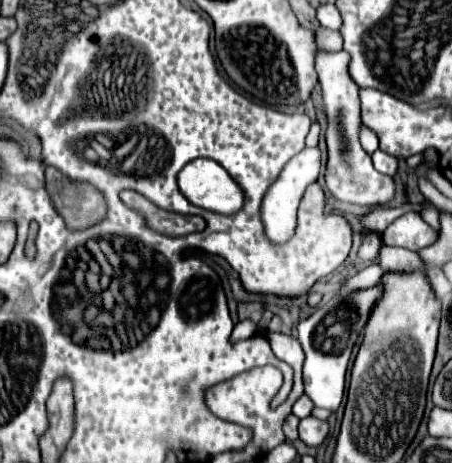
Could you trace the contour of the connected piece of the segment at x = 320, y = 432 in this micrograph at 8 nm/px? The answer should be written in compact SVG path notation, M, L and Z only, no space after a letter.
M305 417L299 423L299 439L305 445L319 447L325 441L327 433L329 433L329 423L327 421L319 421L315 417Z

